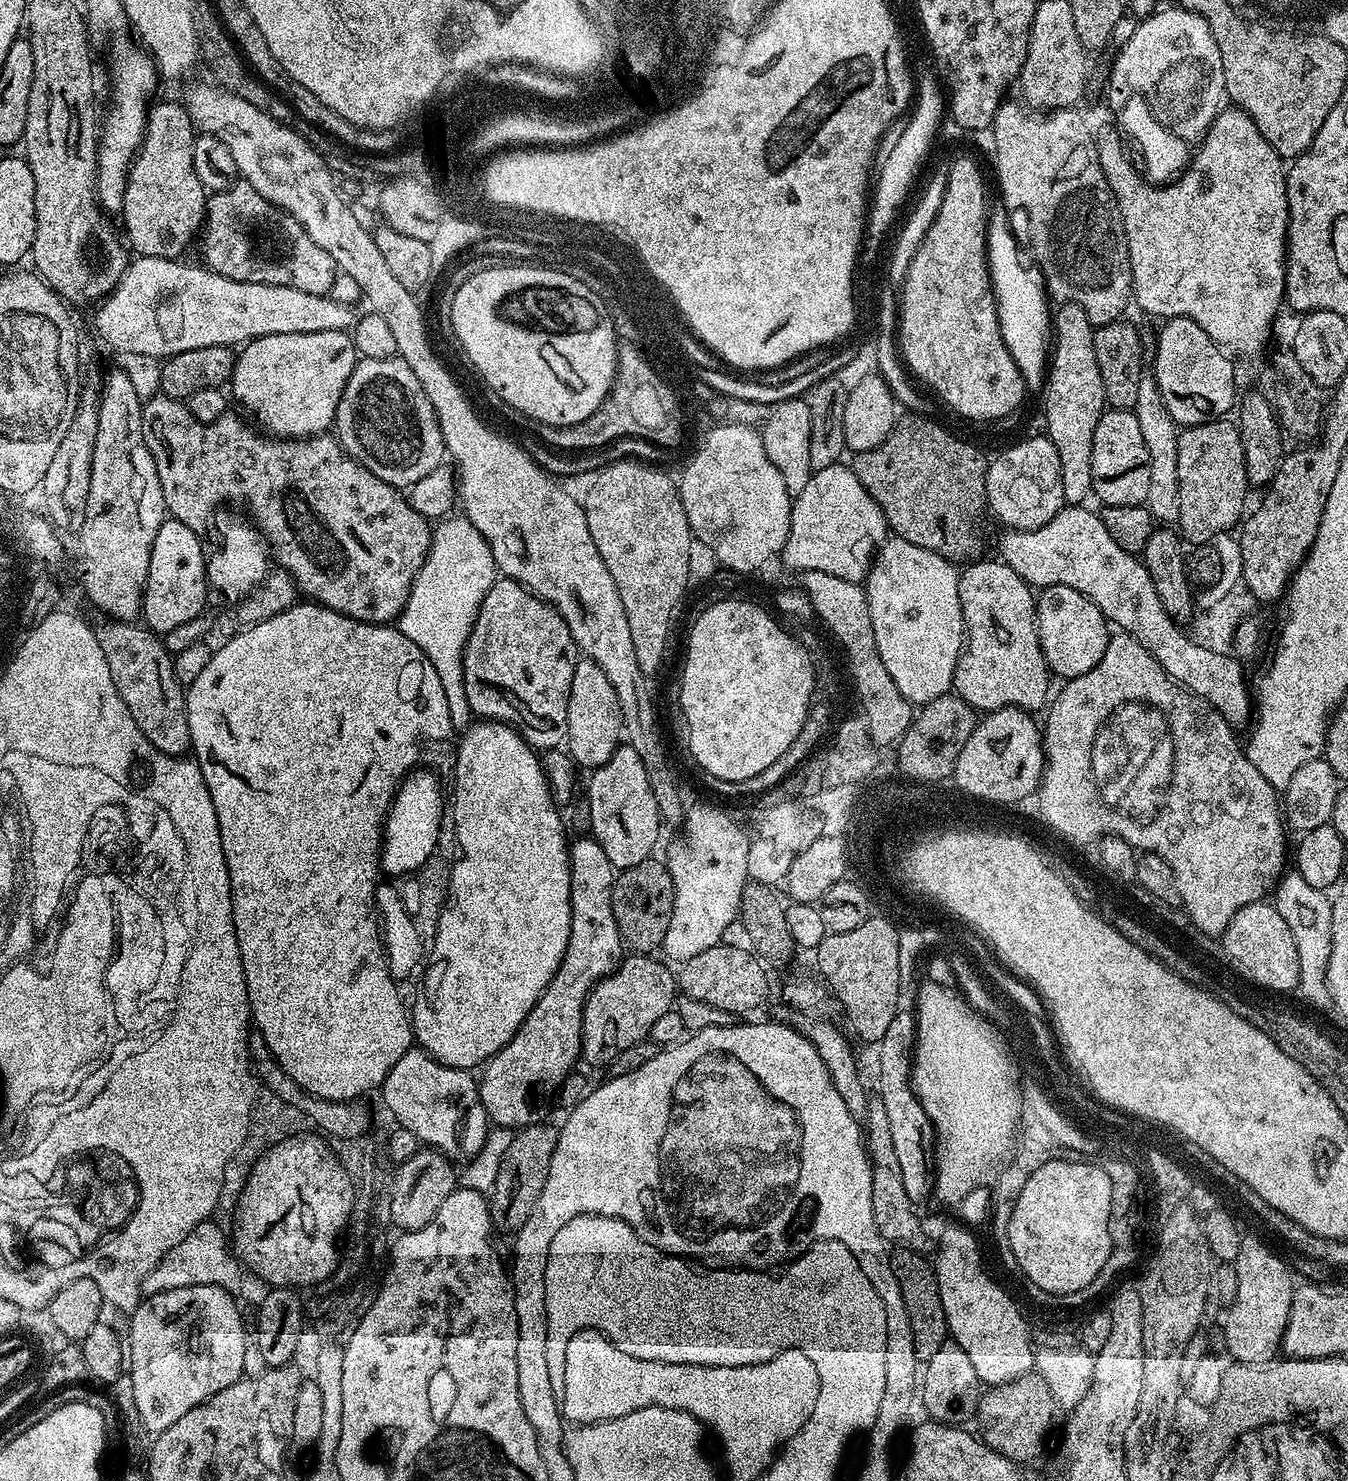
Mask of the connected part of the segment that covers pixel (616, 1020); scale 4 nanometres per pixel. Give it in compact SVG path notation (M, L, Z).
M652 954L629 955L621 959L607 978L596 981L584 1004L580 1035L583 1063L610 1065L622 1050L649 1039L654 1022L674 1008L678 995L677 977L656 958Z

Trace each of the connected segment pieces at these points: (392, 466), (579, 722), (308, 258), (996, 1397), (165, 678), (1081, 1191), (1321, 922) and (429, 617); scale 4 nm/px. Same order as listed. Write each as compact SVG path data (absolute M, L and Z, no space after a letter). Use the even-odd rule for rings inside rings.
M399 358L357 363L338 402L334 435L352 459L401 490L430 474L446 456L430 398L422 394L414 370Z
M577 659L574 682L570 682L566 751L581 769L598 769L610 762L614 750L620 747L623 731L624 719L620 717L618 694L614 694L610 678L602 674L602 666L598 666L593 660Z
M241 178L237 179L232 187L211 193L207 197L204 223L198 236L199 244L200 252L204 255L203 267L226 278L234 278L238 282L294 286L294 290L306 290L306 294L326 296L338 271L334 258L330 258L330 254L326 254L326 250L318 246L318 242L308 237L304 227L294 217L269 203Z
M1035 1370L1009 1384L989 1387L981 1395L980 1404L976 1408L974 1420L980 1423L978 1435L986 1446L990 1446L990 1450L1018 1464L1027 1465L1028 1460L1034 1459L1043 1450L1048 1440L1052 1416L1056 1414L1053 1400L1054 1394L1050 1394L1046 1378L1042 1378Z
M114 619L102 622L95 625L94 634L122 702L127 710L132 711L136 722L144 728L152 742L168 750L170 755L185 755L191 747L188 711L185 709L186 692L177 682L171 652L147 627Z
M1080 1158L1058 1159L1046 1160L1044 1165L1030 1174L1017 1196L1016 1205L1007 1213L1006 1229L1010 1248L1027 1278L1042 1291L1048 1291L1052 1295L1070 1295L1082 1291L1097 1279L1099 1271L1110 1257L1108 1232L1104 1232L1104 1220L1108 1220L1110 1178L1095 1162L1085 1162Z
M1288 870L1281 876L1280 883L1274 889L1274 903L1282 918L1286 918L1286 926L1290 926L1290 934L1294 934L1300 951L1298 992L1301 992L1310 1003L1327 1009L1330 997L1326 970L1330 962L1332 945L1332 900L1329 893L1314 886L1306 886L1306 878L1302 878L1302 874Z
M449 515L435 525L432 546L424 558L420 572L412 579L412 589L408 595L408 601L398 617L400 632L406 634L406 638L410 638L410 642L414 642L414 646L418 646L418 650L422 650L422 654L426 654L430 666L434 666L434 674L438 674L438 682L442 682L442 691L446 693L446 706L450 706L452 731L456 734L464 733L474 723L472 707L470 702L466 702L464 647L470 638L474 622L478 618L478 610L497 579L494 554L486 542L486 538L482 538L482 534L478 534L478 530L471 524L467 516Z

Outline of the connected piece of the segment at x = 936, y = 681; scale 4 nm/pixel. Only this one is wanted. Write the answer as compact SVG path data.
M897 535L880 545L868 572L866 591L868 604L875 617L878 654L886 670L890 670L894 686L902 690L904 697L913 706L929 704L934 698L949 695L953 691L954 670L966 643L962 602L958 598L959 581L960 572L953 561L940 556L934 550L914 546L914 542L906 542Z

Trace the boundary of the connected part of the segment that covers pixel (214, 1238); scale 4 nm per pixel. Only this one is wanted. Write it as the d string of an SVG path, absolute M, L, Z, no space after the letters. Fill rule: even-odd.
M212 1225L197 1227L178 1246L174 1246L166 1257L159 1260L158 1266L142 1280L140 1290L144 1296L153 1296L166 1290L184 1289L186 1286L218 1285L232 1292L237 1285L237 1276L234 1274L236 1268L224 1250L220 1232Z

